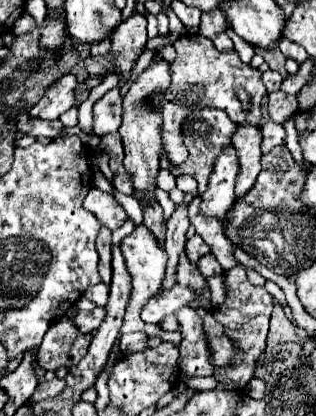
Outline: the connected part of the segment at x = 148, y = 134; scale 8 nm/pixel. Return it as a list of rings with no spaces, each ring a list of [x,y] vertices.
[[[163,59],[159,63],[151,63],[139,79],[131,85],[127,95],[123,97],[123,123],[119,127],[119,135],[123,139],[125,147],[125,169],[131,175],[133,189],[141,195],[141,205],[153,205],[157,203],[155,189],[157,189],[157,175],[159,175],[159,163],[161,163],[161,151],[163,151],[163,137],[161,137],[161,111],[159,107],[149,109],[147,99],[153,97],[155,91],[165,91],[169,85],[169,63]]]

